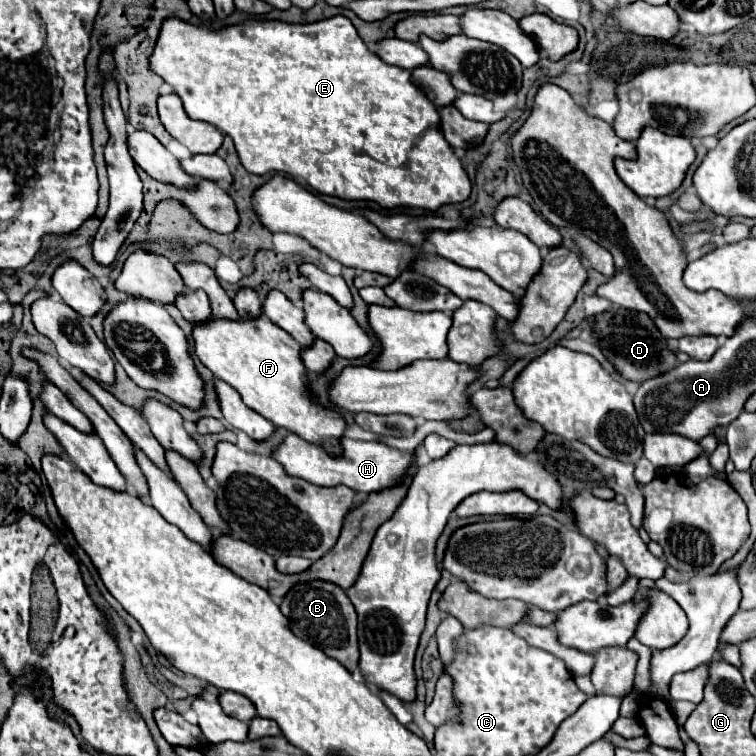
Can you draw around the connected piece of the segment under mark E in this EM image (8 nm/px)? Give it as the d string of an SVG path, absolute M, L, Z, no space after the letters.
M343 15L323 19L319 23L305 23L305 25L289 25L289 23L281 23L281 21L247 21L243 25L227 27L223 31L209 31L203 27L187 25L181 19L171 17L171 19L165 19L165 23L161 27L155 51L151 55L151 69L159 77L163 77L165 83L169 83L175 89L175 93L181 97L185 111L191 119L207 121L233 139L239 159L249 173L255 173L255 175L267 175L273 171L285 173L293 179L303 179L317 193L347 199L347 201L375 201L383 209L419 207L419 209L427 209L427 211L437 211L441 205L461 203L461 201L469 199L469 195L471 195L471 181L469 181L461 161L455 157L451 145L443 137L441 117L439 117L437 107L427 99L425 91L413 83L411 73L407 69L387 65L385 61L379 59L379 55L369 51L369 47L357 35L351 21Z

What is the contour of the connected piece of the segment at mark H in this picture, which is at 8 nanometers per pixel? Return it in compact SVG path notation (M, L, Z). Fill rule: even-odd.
M287 435L285 441L275 449L275 459L285 467L285 471L291 477L301 477L319 487L347 485L353 491L361 491L369 495L369 493L377 493L403 483L403 479L409 475L407 471L415 457L409 451L393 449L381 441L357 441L357 439L343 437L341 445L343 445L343 455L329 457L319 445L307 443L297 435Z

